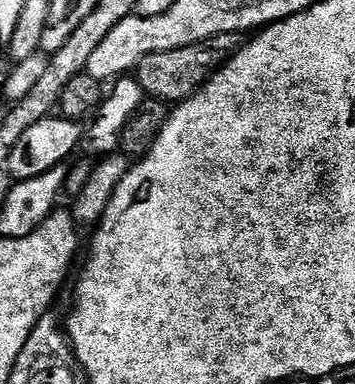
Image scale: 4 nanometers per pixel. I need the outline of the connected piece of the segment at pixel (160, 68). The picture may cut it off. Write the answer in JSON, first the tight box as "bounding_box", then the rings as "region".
{"bounding_box":[134,33,241,105],"region":[[[222,33],[218,37],[210,37],[206,41],[186,45],[182,49],[150,53],[136,66],[134,78],[147,98],[160,99],[164,103],[175,105],[184,99],[189,99],[199,87],[203,87],[204,82],[220,70],[240,50],[241,46],[240,35]]]}

